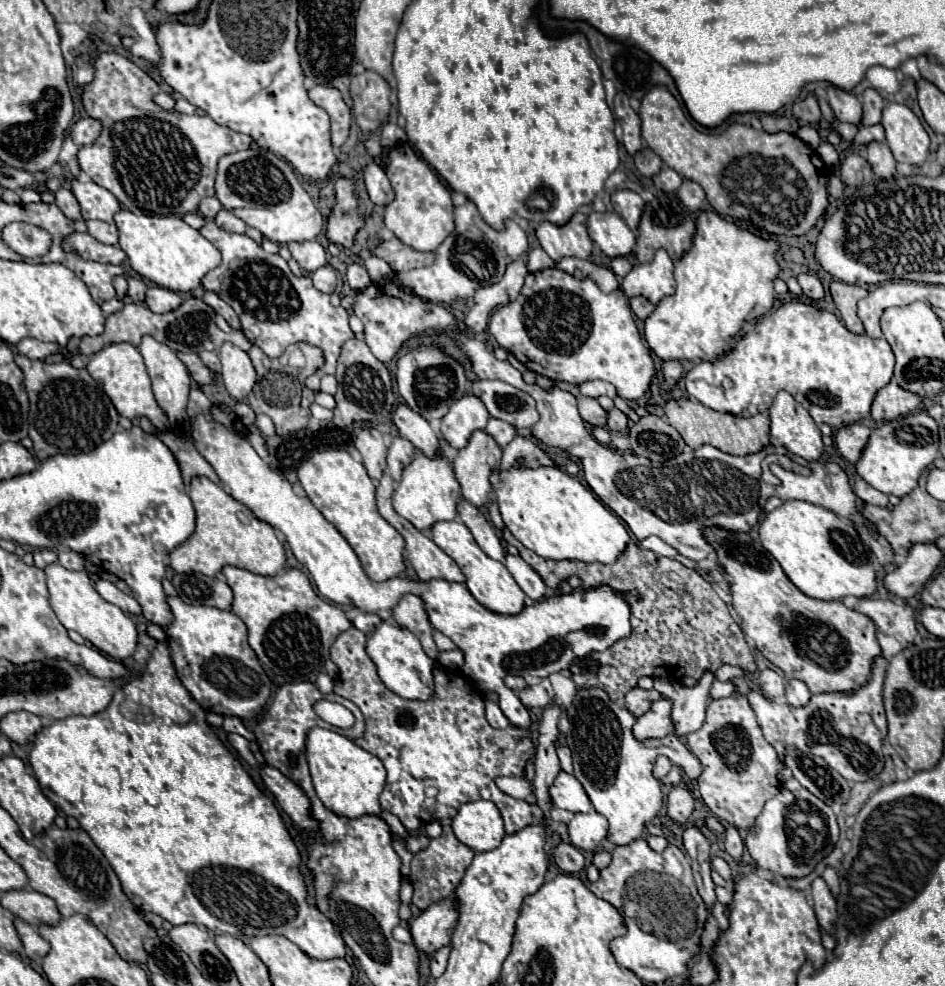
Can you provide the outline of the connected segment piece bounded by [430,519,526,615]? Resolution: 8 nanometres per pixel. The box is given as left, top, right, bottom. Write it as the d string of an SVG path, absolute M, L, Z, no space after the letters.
M452 519L452 521L434 523L430 529L430 537L448 557L452 557L456 561L456 565L460 567L460 571L466 577L466 587L470 589L470 593L476 597L478 603L482 603L486 609L490 609L494 613L502 613L502 615L516 615L522 611L522 607L526 605L524 591L518 587L514 577L508 573L508 569L500 561L490 559L478 547L472 533L468 531L468 527L462 521Z

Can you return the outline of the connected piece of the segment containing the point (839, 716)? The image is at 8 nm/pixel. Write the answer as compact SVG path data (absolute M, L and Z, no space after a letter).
M878 657L872 669L872 679L856 693L822 693L812 695L808 705L790 707L788 703L776 703L766 699L760 691L752 689L746 697L758 717L758 725L766 741L776 749L778 761L782 763L780 781L786 783L792 771L786 767L786 747L792 745L800 751L810 751L822 757L832 769L852 783L874 779L884 769L884 741L888 735L886 713L882 705L882 683L884 683L886 659Z

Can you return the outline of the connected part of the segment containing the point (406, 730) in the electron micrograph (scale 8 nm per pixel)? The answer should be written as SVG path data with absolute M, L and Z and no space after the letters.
M348 629L338 635L334 645L330 647L330 661L336 663L338 667L338 679L334 683L334 693L350 699L356 703L366 719L366 731L360 739L356 739L356 745L366 749L368 753L376 755L386 771L386 785L380 795L380 805L384 811L394 813L402 825L408 831L420 831L422 825L426 825L430 819L446 819L454 817L460 809L460 805L468 801L478 801L478 799L490 799L496 803L496 807L502 813L506 833L516 833L522 827L532 823L534 809L526 801L512 799L504 795L496 785L494 777L498 775L508 775L508 777L522 777L526 763L536 759L536 745L532 741L532 731L530 729L520 729L520 727L506 727L506 729L494 729L484 717L484 695L480 693L478 687L474 687L466 679L454 679L462 677L460 671L444 671L446 667L436 667L434 679L436 679L436 691L428 701L408 701L392 693L382 679L378 679L378 671L374 667L374 661L370 655L366 655L366 633L358 629Z

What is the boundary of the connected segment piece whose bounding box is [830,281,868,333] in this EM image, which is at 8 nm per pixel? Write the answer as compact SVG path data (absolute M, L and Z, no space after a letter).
M832 281L830 285L830 293L832 293L832 299L842 315L842 321L844 325L852 331L852 333L864 333L864 325L856 313L856 303L858 299L866 297L868 291L858 287L858 285L848 285L848 283L842 283L842 281Z

